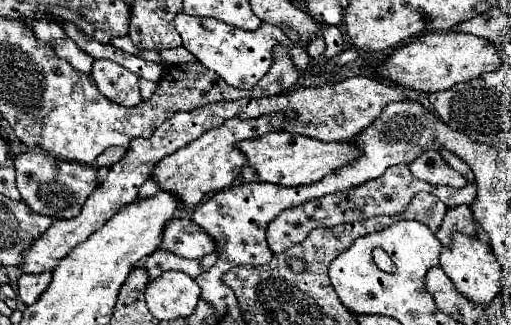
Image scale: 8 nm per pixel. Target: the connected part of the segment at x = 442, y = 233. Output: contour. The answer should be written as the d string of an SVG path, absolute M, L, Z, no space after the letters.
M459 205L459 207L449 209L435 235L441 243L441 247L445 249L445 247L451 247L455 233L463 233L463 235L469 235L469 237L477 235L477 227L475 227L473 215L471 215L467 205Z

